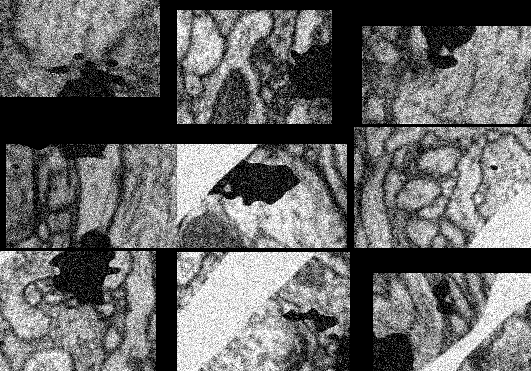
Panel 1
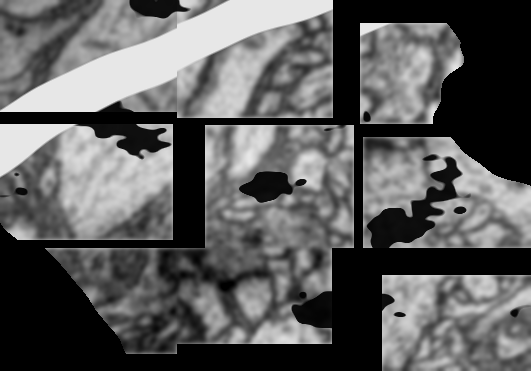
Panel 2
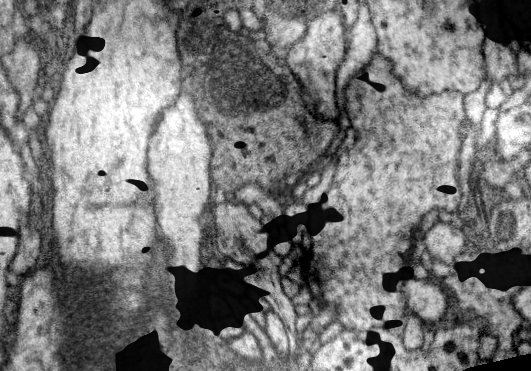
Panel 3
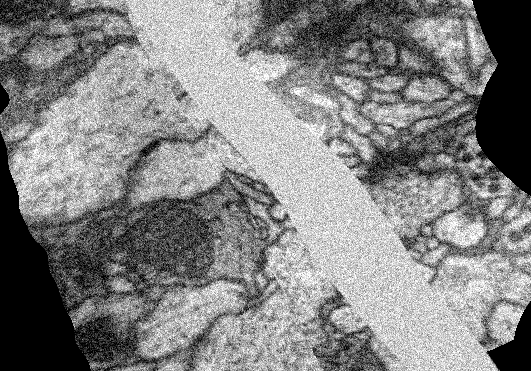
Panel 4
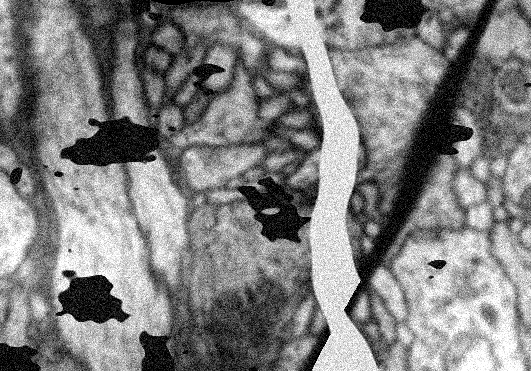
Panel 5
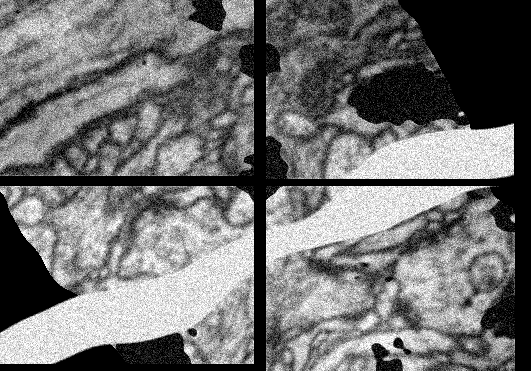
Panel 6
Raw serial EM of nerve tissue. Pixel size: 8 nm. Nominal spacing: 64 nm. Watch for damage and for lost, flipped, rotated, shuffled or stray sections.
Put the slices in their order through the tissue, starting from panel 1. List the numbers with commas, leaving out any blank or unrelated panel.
1, 6, 2, 5, 3, 4

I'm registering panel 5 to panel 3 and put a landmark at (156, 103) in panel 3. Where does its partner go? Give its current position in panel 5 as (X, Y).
(154, 310)

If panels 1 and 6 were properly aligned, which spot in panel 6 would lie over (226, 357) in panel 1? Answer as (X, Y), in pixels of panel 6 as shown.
(183, 249)

